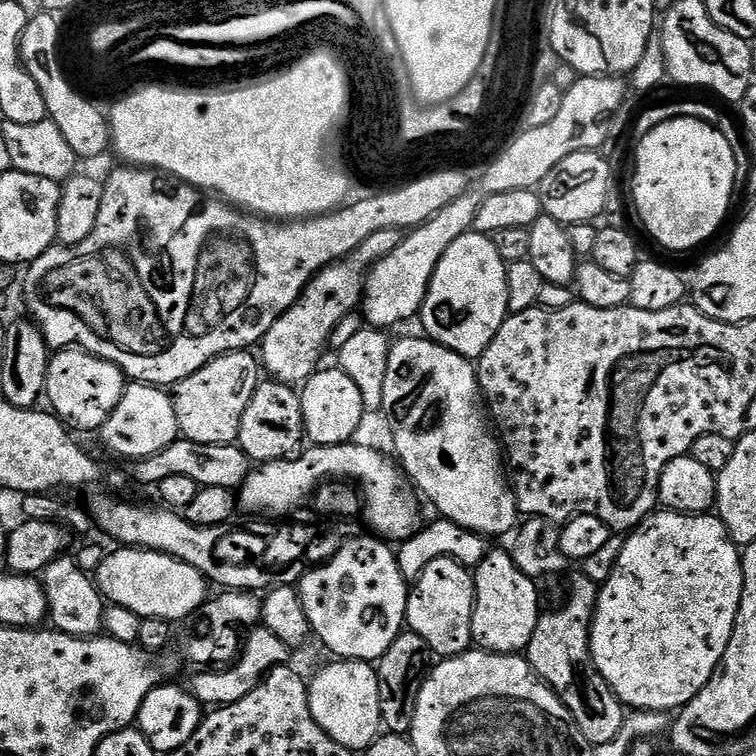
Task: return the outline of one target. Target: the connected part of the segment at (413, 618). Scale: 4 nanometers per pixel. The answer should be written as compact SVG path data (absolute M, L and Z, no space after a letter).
M449 556L434 558L420 571L411 585L404 619L407 627L418 638L422 638L429 653L437 652L437 657L447 658L457 656L462 652L469 651L473 647L472 642L472 602L476 597L474 576L469 569L465 568L458 560L452 560Z

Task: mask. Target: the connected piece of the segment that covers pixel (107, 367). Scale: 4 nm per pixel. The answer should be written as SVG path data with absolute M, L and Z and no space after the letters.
M60 350L49 359L46 400L52 403L50 405L51 411L59 416L65 425L71 426L73 429L100 429L106 422L106 418L110 418L114 406L118 406L125 387L126 377L121 368L114 362L103 360L100 356L91 356L89 352L83 350Z

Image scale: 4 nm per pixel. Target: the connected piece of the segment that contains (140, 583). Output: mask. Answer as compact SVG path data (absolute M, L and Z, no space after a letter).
M147 548L115 549L113 556L105 555L94 573L101 596L109 605L130 610L134 615L150 620L177 622L203 609L209 599L209 581L185 560L175 560L164 552L149 552Z

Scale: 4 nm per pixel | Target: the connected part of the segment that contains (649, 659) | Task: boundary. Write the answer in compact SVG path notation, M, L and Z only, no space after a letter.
M656 510L644 517L635 528L627 533L626 539L621 543L620 551L611 572L604 577L599 585L600 597L596 600L596 613L590 616L590 631L588 634L588 650L592 654L592 665L596 667L601 678L608 683L608 689L620 700L620 703L632 710L645 712L671 713L689 704L693 698L706 686L706 682L716 673L720 660L724 657L726 646L730 642L732 627L738 614L740 595L742 594L742 559L741 549L728 537L726 526L715 514L689 514L686 512L669 512Z

